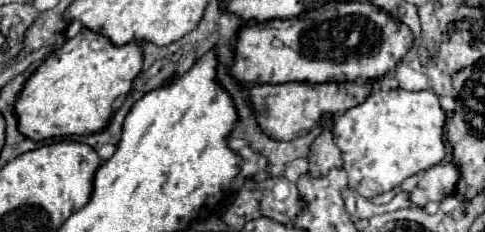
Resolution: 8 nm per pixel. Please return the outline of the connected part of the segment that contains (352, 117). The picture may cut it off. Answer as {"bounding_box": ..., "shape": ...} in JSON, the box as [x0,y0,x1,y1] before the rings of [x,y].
{"bounding_box":[334,91,446,199],"shape":[[[374,91],[362,105],[348,109],[334,121],[334,133],[350,189],[372,199],[398,187],[418,171],[438,165],[446,155],[442,141],[444,121],[446,115],[432,91]]]}

